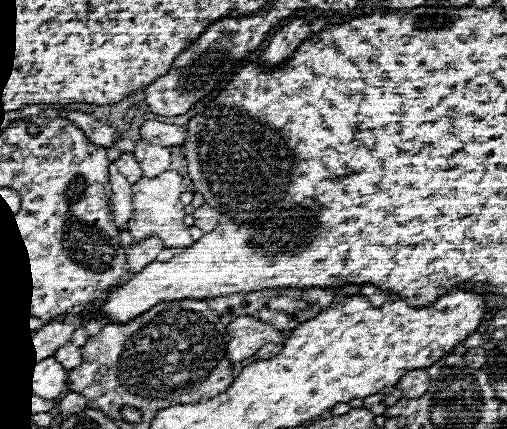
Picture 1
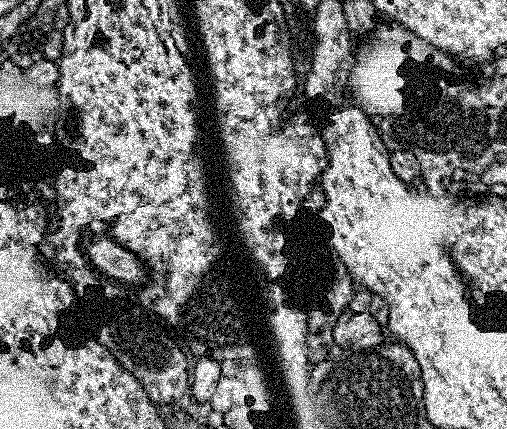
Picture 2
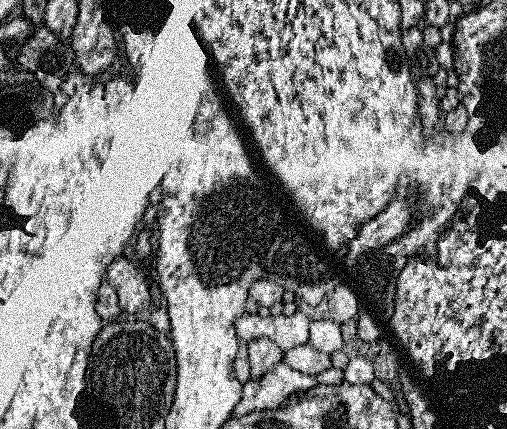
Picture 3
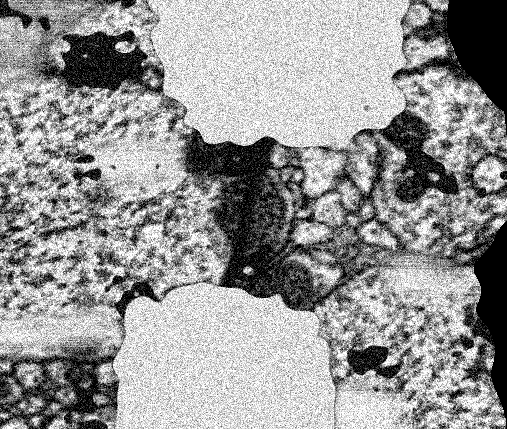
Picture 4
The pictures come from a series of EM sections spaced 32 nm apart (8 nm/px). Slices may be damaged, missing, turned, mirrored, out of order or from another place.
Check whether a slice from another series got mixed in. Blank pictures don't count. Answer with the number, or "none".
none

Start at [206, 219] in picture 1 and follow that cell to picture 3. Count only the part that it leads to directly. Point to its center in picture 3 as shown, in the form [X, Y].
[265, 292]

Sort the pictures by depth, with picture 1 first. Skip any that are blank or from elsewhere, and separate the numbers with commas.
1, 2, 4, 3

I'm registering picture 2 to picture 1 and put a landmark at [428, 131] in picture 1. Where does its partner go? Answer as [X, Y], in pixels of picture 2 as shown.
[188, 132]

